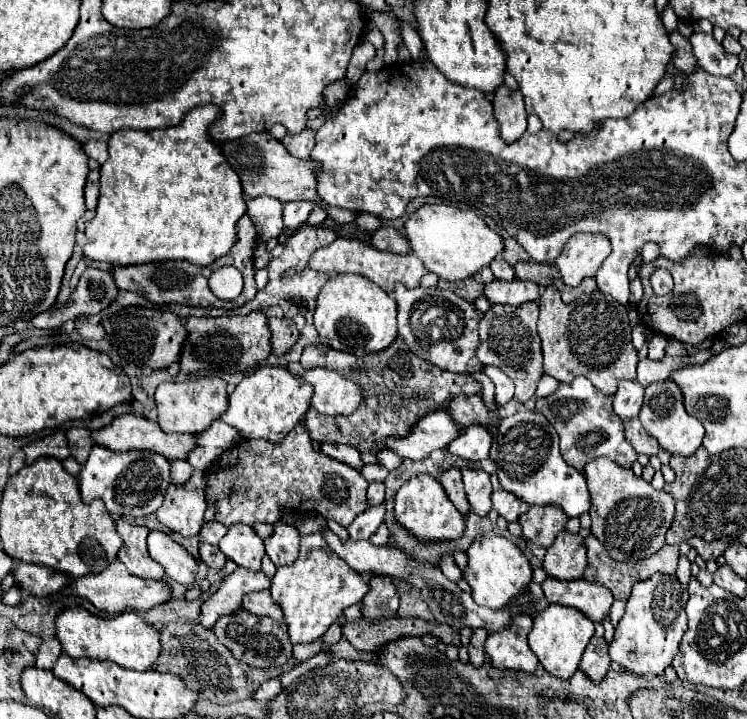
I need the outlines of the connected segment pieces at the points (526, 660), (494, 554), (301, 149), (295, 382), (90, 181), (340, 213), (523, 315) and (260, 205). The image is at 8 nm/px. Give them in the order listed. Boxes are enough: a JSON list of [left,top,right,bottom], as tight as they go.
[[485,614,537,674],[463,532,533,610],[281,128,315,160],[221,366,313,444],[85,170,99,210],[325,206,356,224],[477,302,543,402],[247,198,283,242]]

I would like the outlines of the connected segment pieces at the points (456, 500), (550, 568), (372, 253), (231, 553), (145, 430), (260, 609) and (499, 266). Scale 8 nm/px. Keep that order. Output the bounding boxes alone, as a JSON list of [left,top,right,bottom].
[[439,468,471,516],[543,530,587,580],[309,238,427,292],[219,524,265,572],[91,414,195,458],[243,590,283,622],[491,256,515,280]]

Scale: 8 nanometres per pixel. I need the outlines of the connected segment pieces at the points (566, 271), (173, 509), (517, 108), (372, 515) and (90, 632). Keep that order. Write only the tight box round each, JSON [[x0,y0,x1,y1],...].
[[555,234,611,286],[155,470,207,536],[493,86,527,142],[347,504,385,540],[57,608,161,670]]

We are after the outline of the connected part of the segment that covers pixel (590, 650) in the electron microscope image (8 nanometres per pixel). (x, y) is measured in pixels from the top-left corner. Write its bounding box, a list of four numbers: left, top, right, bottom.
[579,636,611,684]

